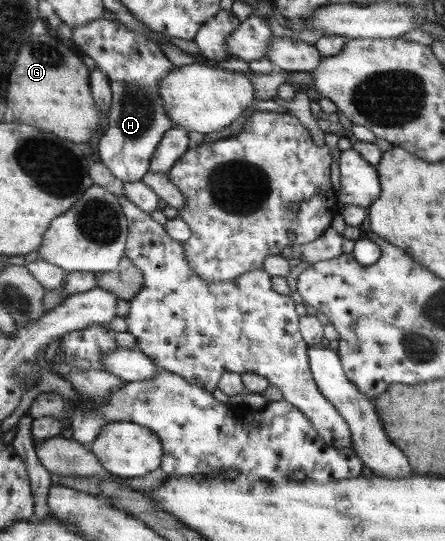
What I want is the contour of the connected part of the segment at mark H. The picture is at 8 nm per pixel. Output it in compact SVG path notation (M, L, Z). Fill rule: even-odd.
M94 20L72 28L71 40L82 54L94 60L109 82L111 103L95 159L108 168L117 183L138 182L149 171L150 158L164 132L174 126L159 96L159 83L172 71L172 64L154 41L129 31L116 20Z

